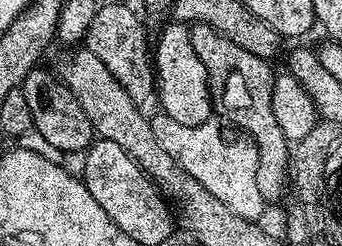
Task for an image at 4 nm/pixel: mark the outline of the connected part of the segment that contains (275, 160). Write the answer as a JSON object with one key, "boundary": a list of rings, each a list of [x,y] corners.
{"boundary":[[[193,23],[190,39],[192,48],[196,48],[196,56],[200,56],[200,64],[204,64],[206,69],[213,113],[223,114],[218,116],[235,127],[238,125],[242,129],[239,131],[253,140],[258,153],[256,185],[260,188],[260,196],[264,196],[268,204],[280,201],[282,193],[288,190],[292,144],[284,132],[280,132],[280,124],[272,112],[272,84],[276,74],[270,71],[271,63],[252,52],[244,52],[240,44],[232,44],[232,40],[216,32],[216,28],[209,24]]]}

